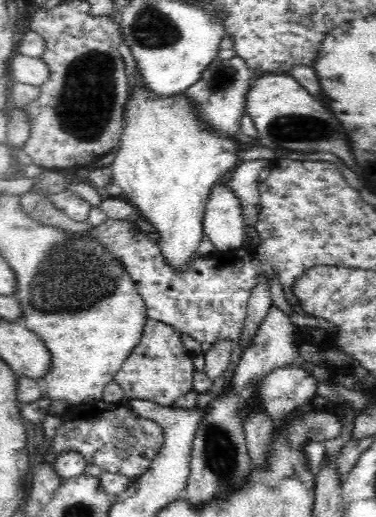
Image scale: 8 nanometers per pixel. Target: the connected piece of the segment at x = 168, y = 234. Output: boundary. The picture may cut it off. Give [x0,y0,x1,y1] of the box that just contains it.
[111,80,238,273]

